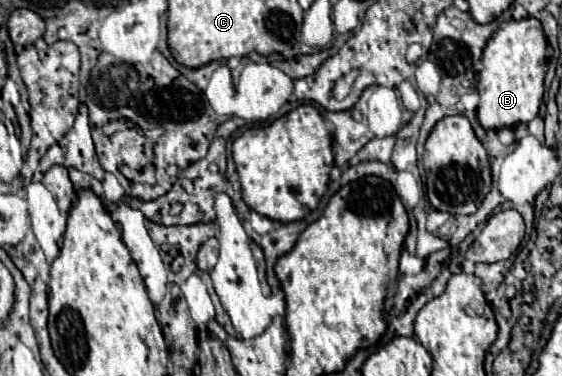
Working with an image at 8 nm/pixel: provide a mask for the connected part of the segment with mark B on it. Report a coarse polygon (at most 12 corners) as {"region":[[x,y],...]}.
{"region":[[536,18],[502,24],[482,50],[478,122],[538,116],[546,36]]}

